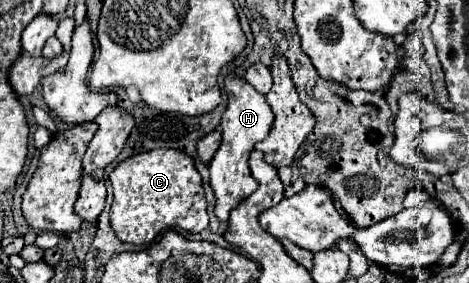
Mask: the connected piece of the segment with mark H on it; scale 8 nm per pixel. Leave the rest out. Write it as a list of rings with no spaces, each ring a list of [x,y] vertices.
[[[227,77],[225,79],[225,93],[229,97],[229,103],[227,103],[227,109],[223,111],[223,117],[221,117],[223,141],[209,163],[209,179],[211,179],[209,185],[211,185],[215,199],[217,199],[215,215],[219,217],[219,221],[223,221],[227,225],[229,211],[233,207],[237,207],[245,197],[249,197],[259,185],[257,179],[251,175],[247,161],[249,161],[249,155],[251,155],[255,143],[261,141],[263,137],[267,137],[267,133],[271,129],[273,113],[265,101],[265,95],[257,93],[241,77]]]

